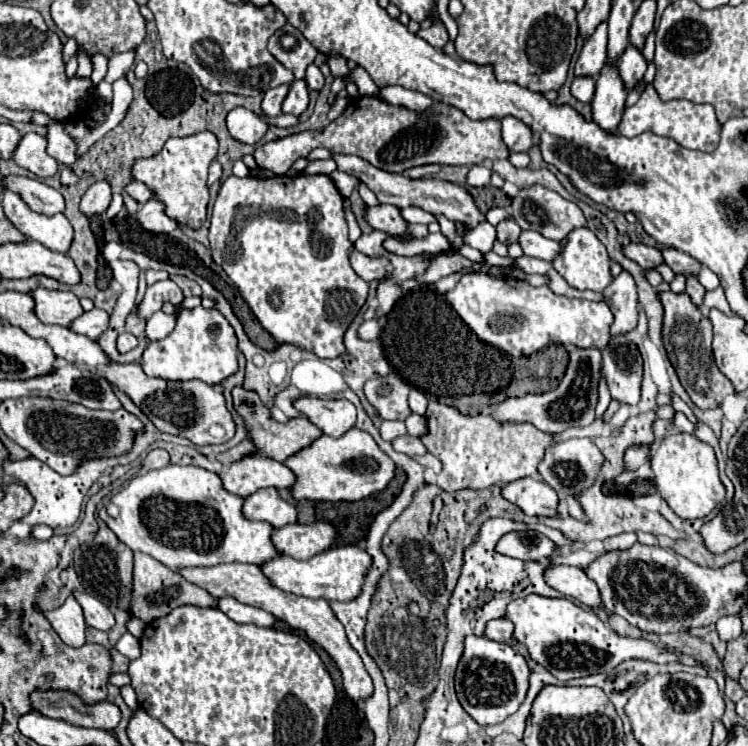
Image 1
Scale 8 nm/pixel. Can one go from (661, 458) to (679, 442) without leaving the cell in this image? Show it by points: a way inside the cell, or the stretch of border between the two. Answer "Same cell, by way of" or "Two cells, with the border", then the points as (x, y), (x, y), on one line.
Same cell, by way of (668, 444)

